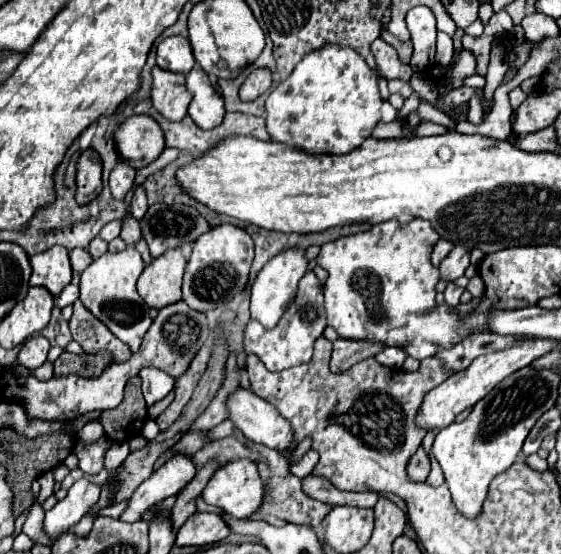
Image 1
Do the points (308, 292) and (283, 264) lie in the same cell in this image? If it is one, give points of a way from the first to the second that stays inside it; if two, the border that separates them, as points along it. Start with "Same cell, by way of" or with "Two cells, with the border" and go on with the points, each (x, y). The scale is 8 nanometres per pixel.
Two cells, with the border (269, 330), (277, 327), (279, 320), (290, 308), (291, 302), (295, 300), (298, 292), (298, 283), (308, 271)

